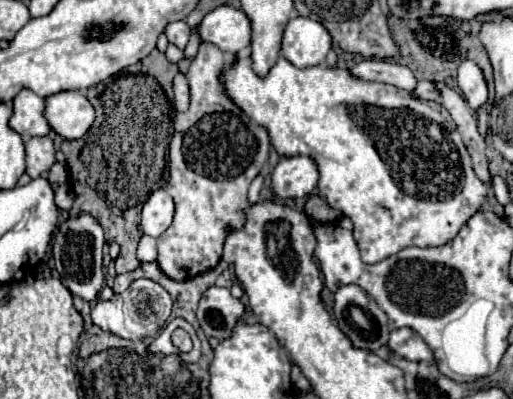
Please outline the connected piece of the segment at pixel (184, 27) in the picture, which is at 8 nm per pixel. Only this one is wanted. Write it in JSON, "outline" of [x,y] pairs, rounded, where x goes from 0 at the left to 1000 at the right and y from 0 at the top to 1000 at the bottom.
{"outline":[[[335,55],[335,60],[327,60],[327,70],[324,70],[324,90],[327,90],[327,105],[331,110],[339,110],[343,120],[351,120],[351,125],[359,125],[363,120],[363,110],[366,110],[366,95],[370,95],[370,70],[366,70],[366,60],[363,55]]]}

